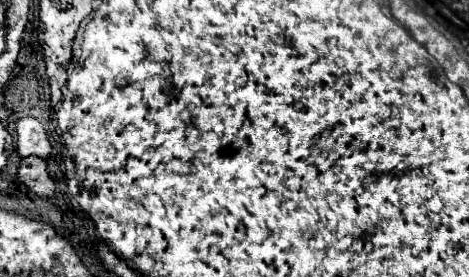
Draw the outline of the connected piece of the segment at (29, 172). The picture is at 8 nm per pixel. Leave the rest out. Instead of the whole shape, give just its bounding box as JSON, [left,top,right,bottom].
[19,156,55,196]

